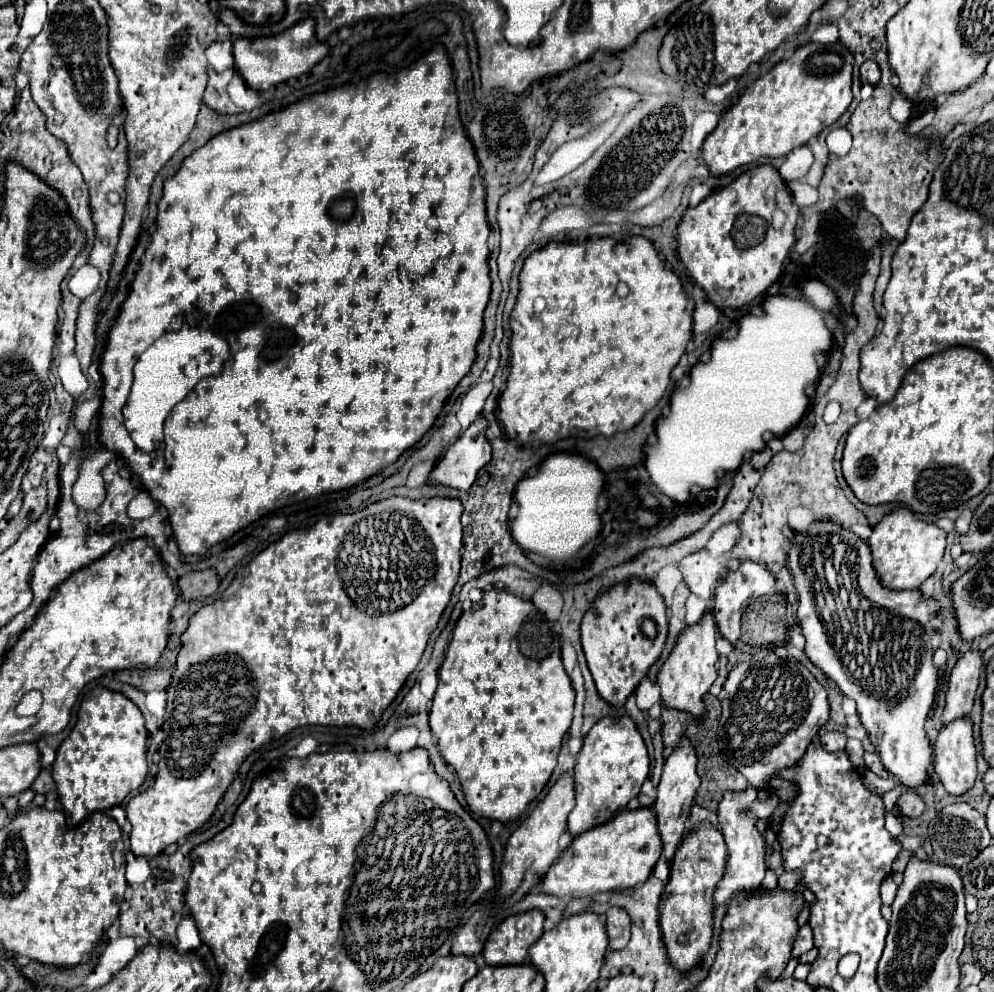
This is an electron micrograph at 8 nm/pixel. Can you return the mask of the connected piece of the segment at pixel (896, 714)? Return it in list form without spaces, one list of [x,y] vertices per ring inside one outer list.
[[[813,522],[811,528],[805,534],[795,534],[795,540],[789,548],[789,570],[795,576],[795,588],[799,594],[799,618],[803,624],[803,636],[805,636],[805,652],[809,656],[809,660],[819,666],[827,678],[831,678],[837,688],[851,698],[857,704],[857,712],[861,716],[861,722],[871,738],[871,742],[875,744],[883,766],[901,780],[903,786],[907,788],[917,788],[919,784],[925,782],[927,778],[927,766],[931,764],[931,744],[925,736],[925,720],[929,716],[929,712],[935,706],[935,690],[937,690],[937,668],[933,664],[933,650],[927,648],[927,638],[929,638],[929,626],[931,620],[937,616],[937,612],[929,612],[929,598],[923,598],[923,594],[919,590],[889,590],[881,584],[879,574],[873,568],[873,556],[871,556],[871,548],[869,544],[865,544],[865,540],[861,538],[853,538],[853,534],[847,528],[841,528],[839,524],[821,524],[821,522]]]

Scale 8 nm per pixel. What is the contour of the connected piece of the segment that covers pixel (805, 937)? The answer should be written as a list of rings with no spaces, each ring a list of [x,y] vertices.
[[[805,924],[801,926],[799,934],[797,934],[797,940],[795,940],[795,946],[793,946],[793,956],[801,956],[805,952],[809,952],[813,948],[813,936],[811,936],[811,926]]]

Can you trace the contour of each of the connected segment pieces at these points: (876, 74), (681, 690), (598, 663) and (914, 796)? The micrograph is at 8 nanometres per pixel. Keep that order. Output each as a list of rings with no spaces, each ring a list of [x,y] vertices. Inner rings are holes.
[[[867,60],[867,62],[863,62],[863,66],[861,66],[861,80],[863,82],[867,82],[867,84],[877,84],[879,82],[879,78],[881,78],[881,70],[879,70],[879,66],[873,62],[873,60]]]
[[[711,612],[703,614],[697,624],[687,626],[677,636],[677,642],[675,642],[669,658],[665,660],[665,664],[661,666],[661,670],[657,674],[657,682],[661,686],[663,706],[687,710],[693,716],[703,716],[703,712],[705,712],[703,694],[707,694],[713,680],[717,678],[719,654],[715,650],[715,642],[717,642],[715,636],[717,636],[717,626],[711,618]]]
[[[627,580],[627,584],[615,584],[615,588],[607,588],[607,592],[601,592],[591,608],[587,610],[583,624],[581,624],[581,644],[583,652],[589,664],[589,670],[593,674],[595,686],[599,690],[599,696],[605,698],[613,706],[623,706],[629,694],[637,688],[637,684],[647,676],[649,666],[661,656],[663,644],[667,638],[667,608],[663,602],[663,596],[655,590],[653,582],[647,580]],[[643,618],[653,618],[657,624],[657,636],[647,638],[641,630]]]
[[[915,790],[903,792],[903,794],[899,796],[897,804],[899,804],[901,814],[903,814],[903,816],[909,816],[909,818],[917,818],[917,816],[921,816],[923,810],[925,810],[925,802],[921,800],[921,796],[919,796]]]

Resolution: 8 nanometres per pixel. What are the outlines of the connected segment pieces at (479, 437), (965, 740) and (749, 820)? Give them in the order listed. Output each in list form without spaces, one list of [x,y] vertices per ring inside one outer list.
[[[483,414],[453,442],[431,472],[429,484],[443,484],[457,490],[467,490],[477,472],[491,460],[491,442],[485,436],[487,418]]]
[[[963,716],[963,720],[953,720],[943,726],[935,740],[935,772],[941,778],[945,790],[953,796],[965,794],[977,776],[977,760],[975,760],[975,740],[973,740],[973,720]]]
[[[751,785],[748,787],[743,792],[727,792],[727,796],[723,796],[723,800],[717,806],[719,830],[727,842],[729,860],[727,860],[725,876],[715,890],[715,904],[733,898],[739,890],[747,890],[747,892],[757,890],[765,876],[765,836],[757,830],[757,816],[751,812],[753,802],[757,800],[757,789]]]

